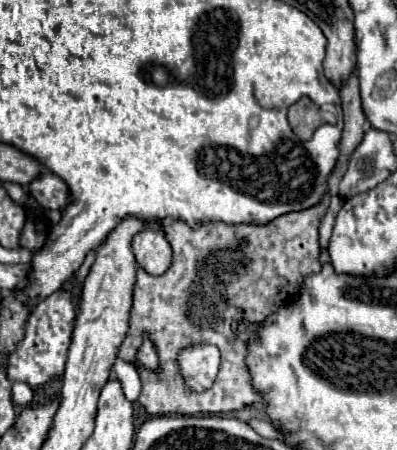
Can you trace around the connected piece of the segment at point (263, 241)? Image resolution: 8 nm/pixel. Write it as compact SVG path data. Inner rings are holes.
M330 195L322 199L320 205L282 215L280 219L264 225L264 227L252 227L252 225L234 225L228 227L226 223L204 223L198 229L188 227L184 221L164 221L162 233L166 235L168 243L172 245L174 259L170 269L164 275L148 275L142 267L136 269L136 285L132 295L132 311L130 311L130 329L126 333L124 343L118 349L118 357L132 363L138 369L140 381L142 381L142 393L138 397L138 403L146 409L150 415L198 415L198 413L230 413L248 407L250 403L262 401L262 395L252 391L248 369L244 365L246 359L246 343L238 341L238 337L232 331L232 321L244 321L244 323L262 323L264 317L268 317L272 311L276 311L276 305L284 303L284 297L288 299L298 285L302 283L302 275L310 275L320 271L318 255L318 227L320 221L328 209ZM144 335L152 341L156 353L158 353L158 371L144 369L136 363L136 351L140 349ZM188 343L204 343L204 345L216 345L222 353L220 361L220 373L214 381L214 385L204 391L204 395L188 395L184 391L184 383L180 383L180 373L176 371L176 351L180 347L188 347Z

